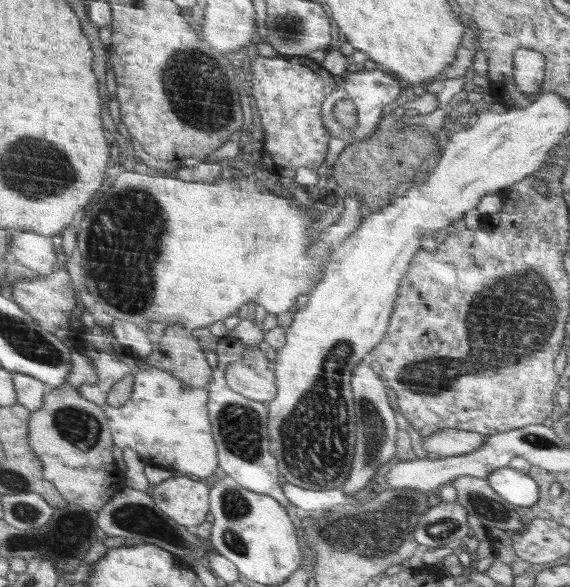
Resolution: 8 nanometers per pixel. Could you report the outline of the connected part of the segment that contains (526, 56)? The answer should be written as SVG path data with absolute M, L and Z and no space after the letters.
M520 48L514 55L514 82L523 94L540 93L546 75L546 57L535 49Z

